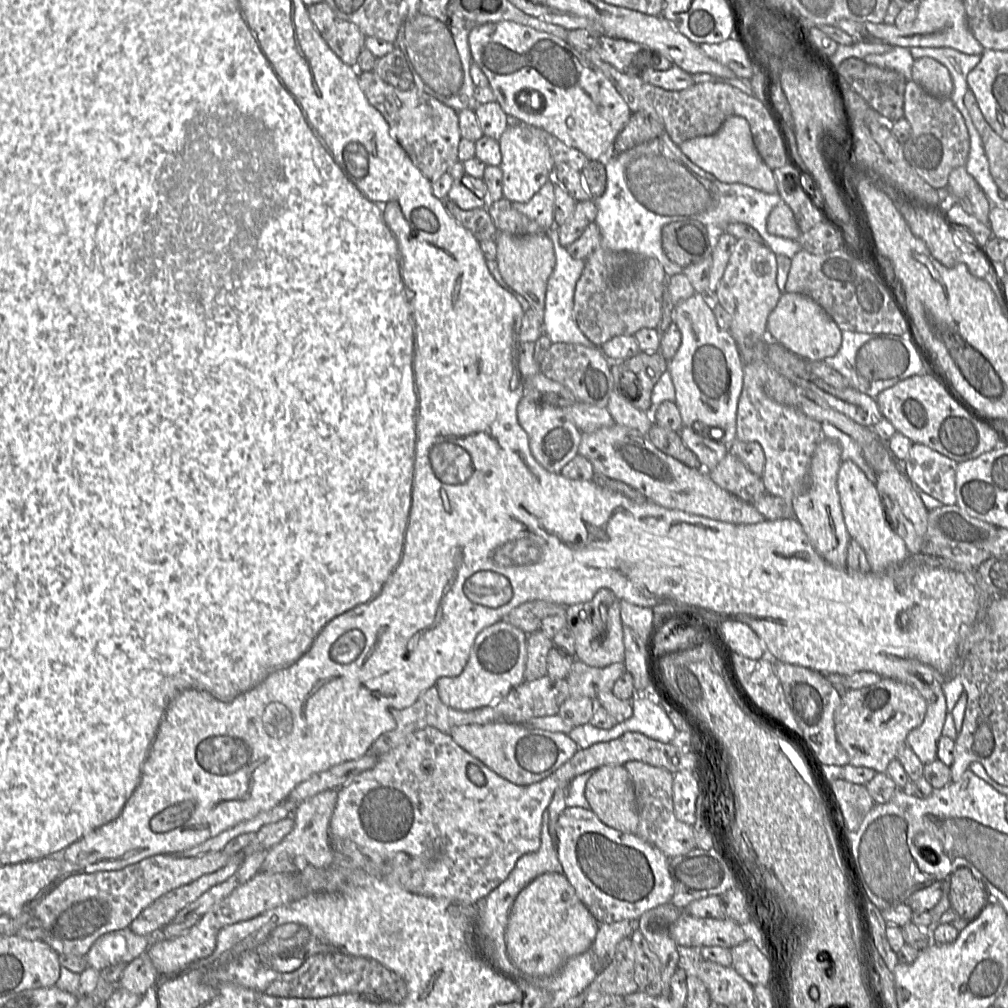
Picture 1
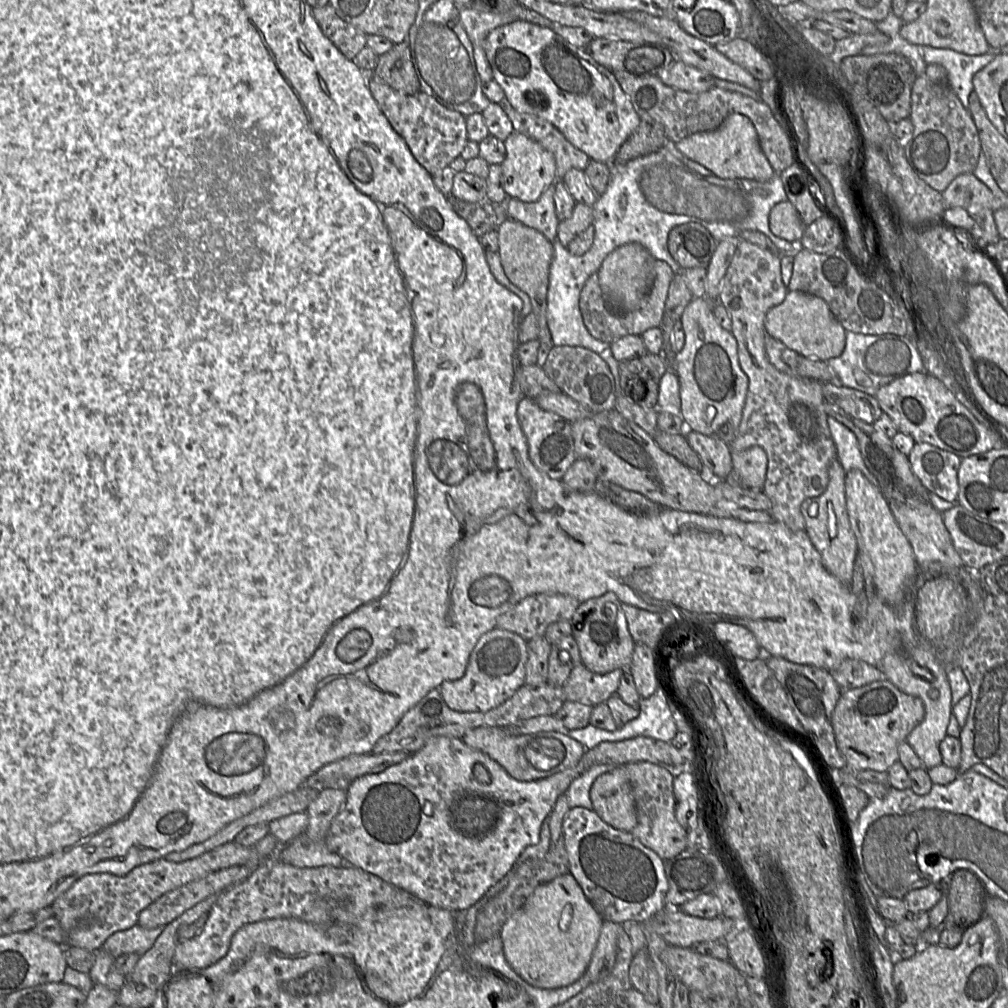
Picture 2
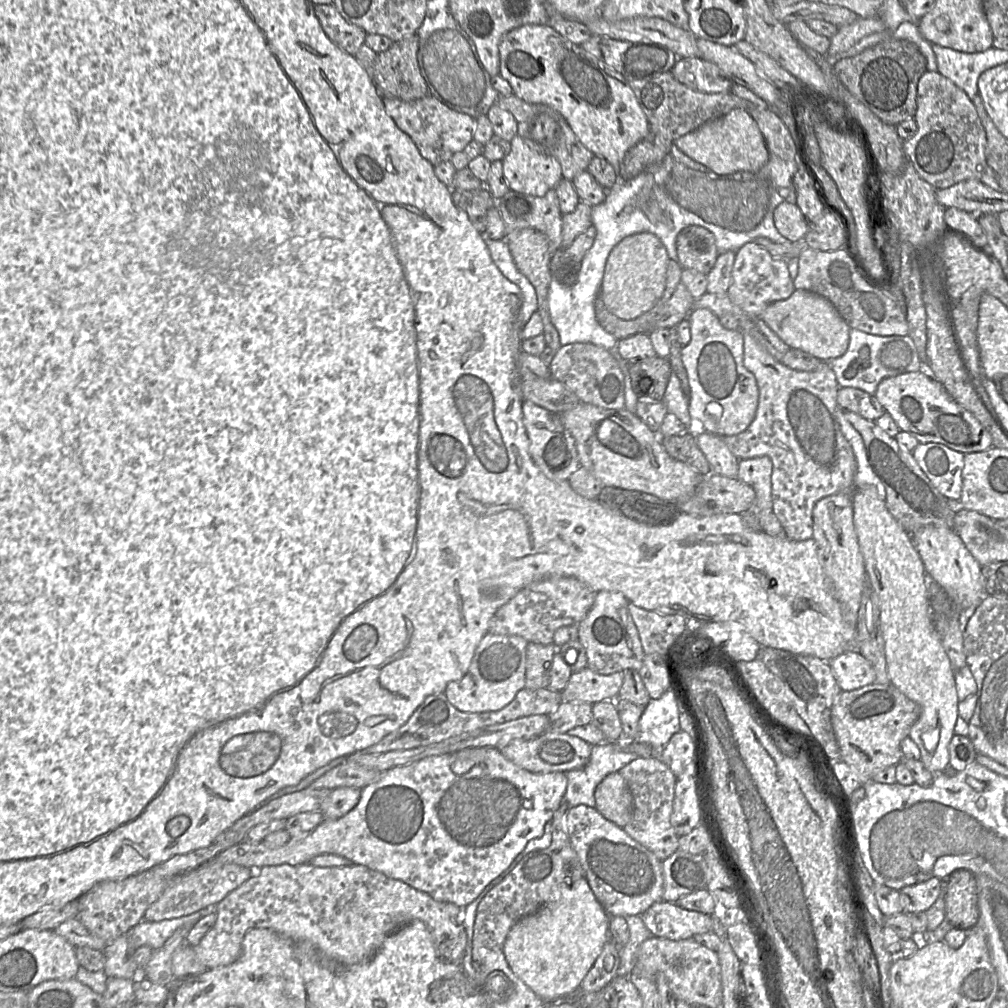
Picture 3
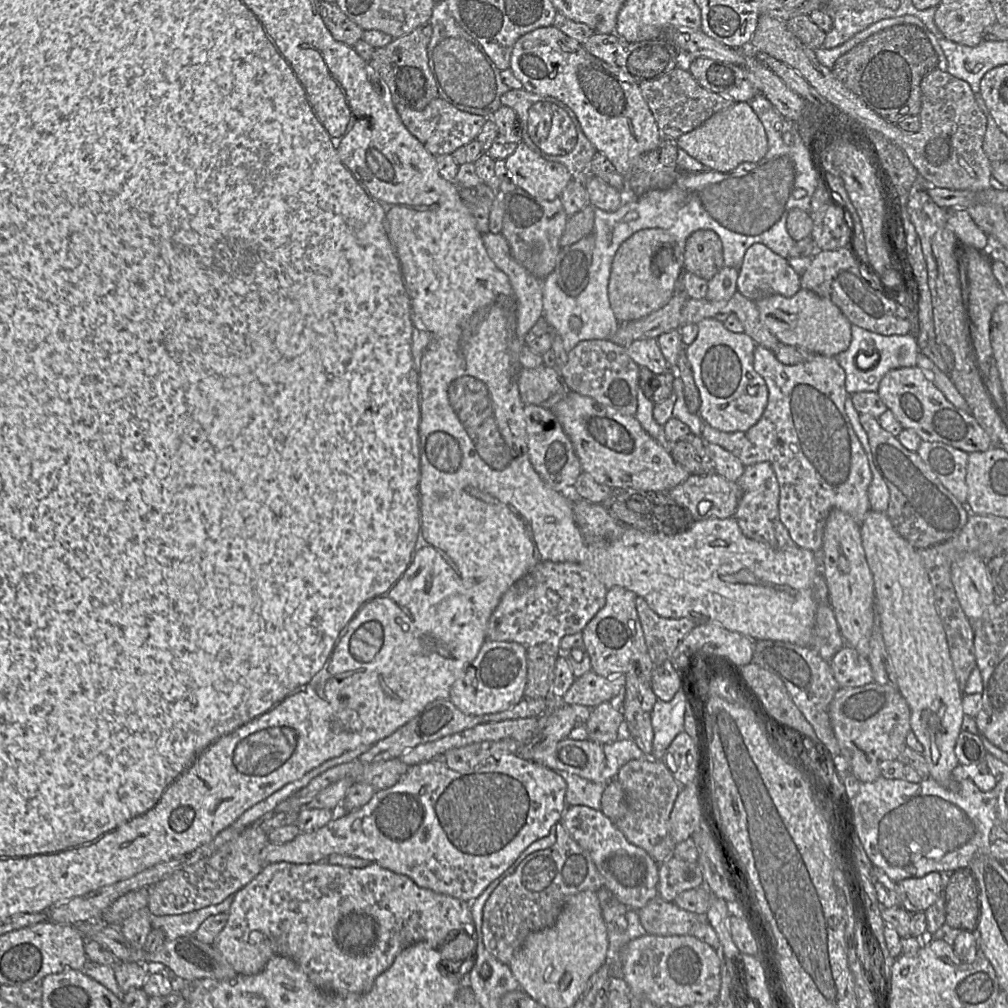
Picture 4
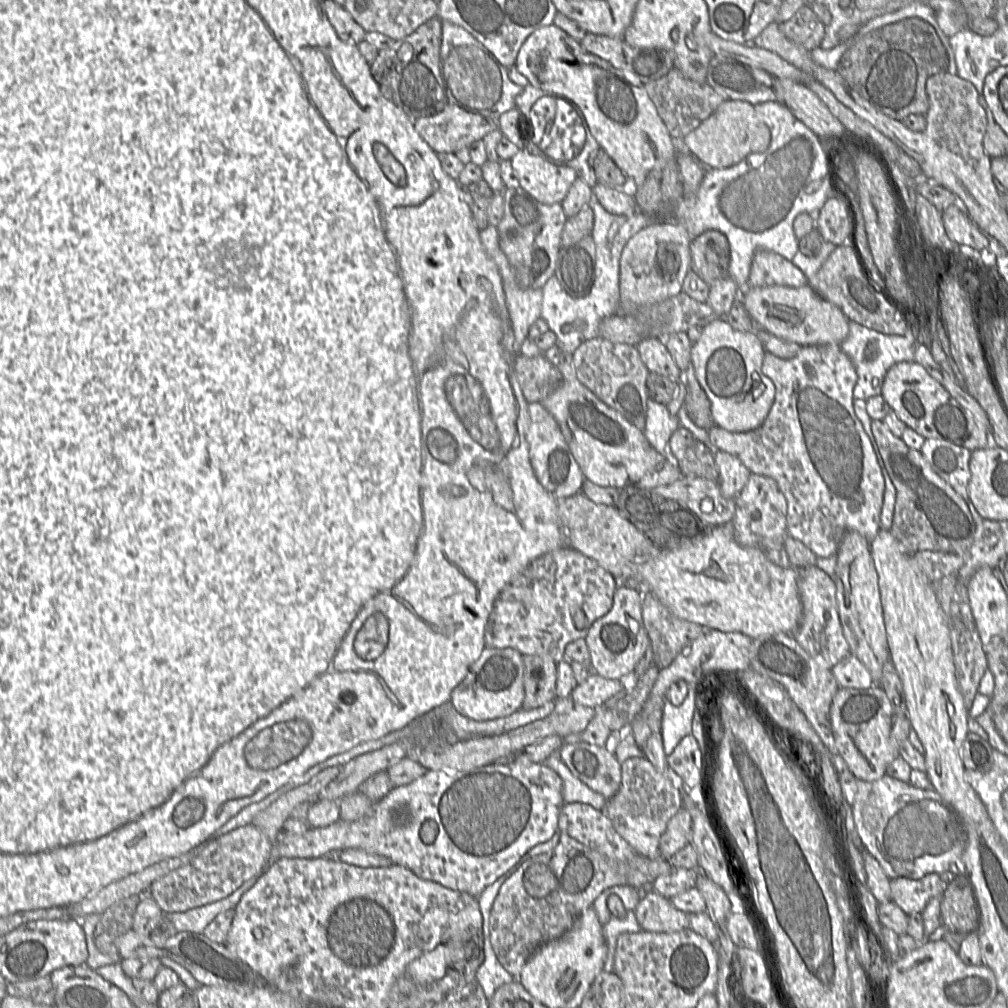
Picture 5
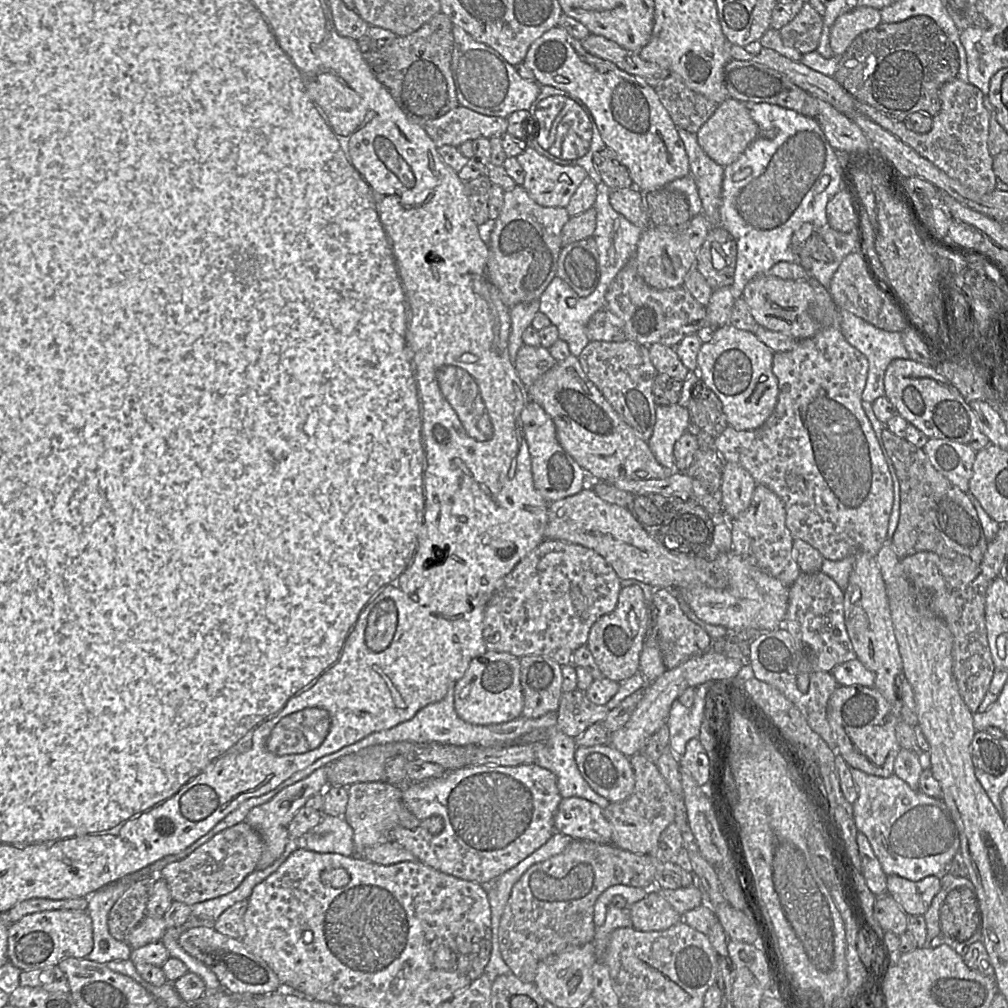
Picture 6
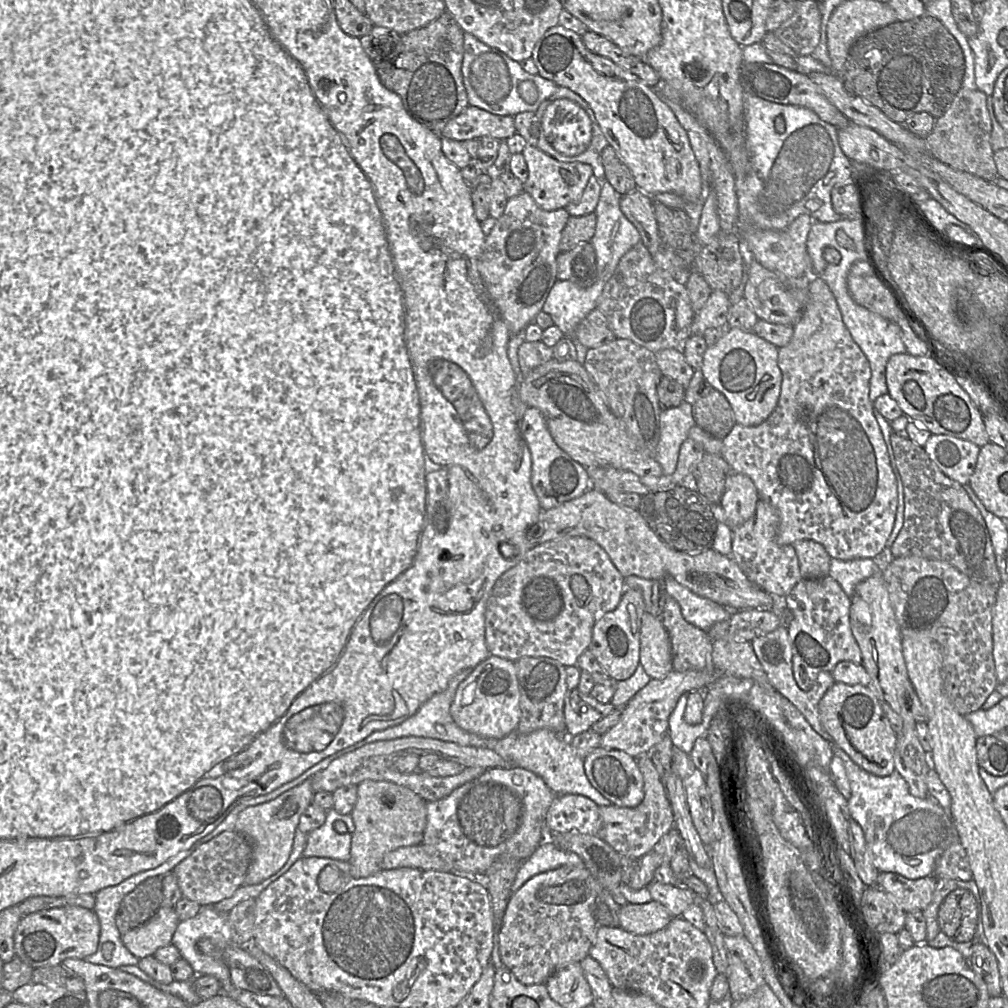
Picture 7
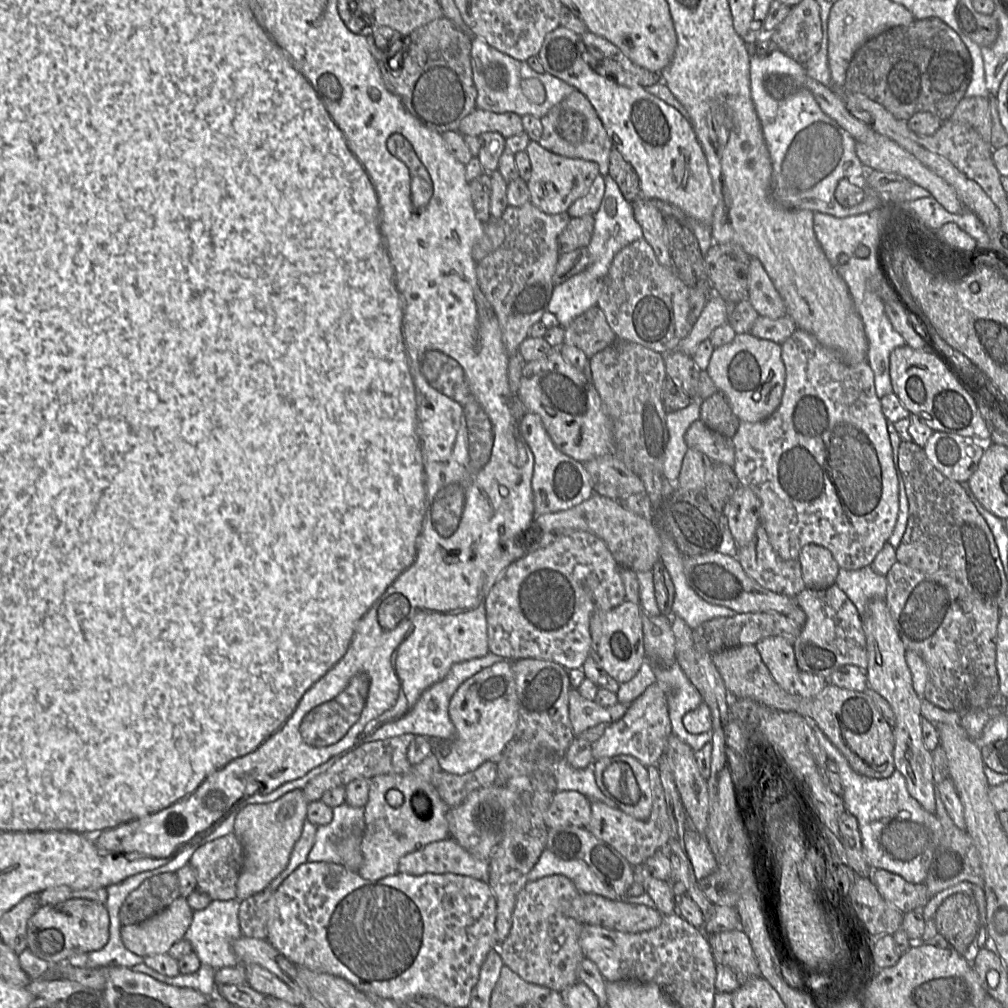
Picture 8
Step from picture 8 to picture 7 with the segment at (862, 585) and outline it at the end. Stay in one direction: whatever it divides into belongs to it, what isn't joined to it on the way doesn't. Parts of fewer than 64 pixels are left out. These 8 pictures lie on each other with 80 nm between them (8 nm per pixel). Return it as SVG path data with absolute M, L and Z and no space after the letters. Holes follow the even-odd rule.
M875 559L839 560L830 561L829 575L835 579L846 595L851 598L856 586L876 574L882 574Z

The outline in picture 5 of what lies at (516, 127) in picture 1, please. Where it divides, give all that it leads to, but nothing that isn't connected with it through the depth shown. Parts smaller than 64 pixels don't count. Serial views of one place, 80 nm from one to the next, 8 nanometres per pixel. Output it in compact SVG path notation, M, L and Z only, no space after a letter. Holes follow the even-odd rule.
M526 147L521 148L510 161L520 187L546 205L562 203L578 178L573 168L555 165Z

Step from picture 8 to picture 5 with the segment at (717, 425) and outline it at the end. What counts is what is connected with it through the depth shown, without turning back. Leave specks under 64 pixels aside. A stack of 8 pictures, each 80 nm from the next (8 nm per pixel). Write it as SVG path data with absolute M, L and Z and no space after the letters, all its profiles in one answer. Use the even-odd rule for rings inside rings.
M692 364L682 372L680 382L686 385L684 406L691 421L698 427L709 430L714 426L711 403L697 381Z

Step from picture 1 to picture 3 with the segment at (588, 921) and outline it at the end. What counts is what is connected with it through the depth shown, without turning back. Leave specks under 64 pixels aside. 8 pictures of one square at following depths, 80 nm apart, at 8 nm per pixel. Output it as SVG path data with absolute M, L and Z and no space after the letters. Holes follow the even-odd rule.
M582 878L561 885L539 910L516 922L506 937L502 951L513 973L542 1000L553 1003L579 989L585 975L610 939L609 922L610 916L596 899L586 879Z

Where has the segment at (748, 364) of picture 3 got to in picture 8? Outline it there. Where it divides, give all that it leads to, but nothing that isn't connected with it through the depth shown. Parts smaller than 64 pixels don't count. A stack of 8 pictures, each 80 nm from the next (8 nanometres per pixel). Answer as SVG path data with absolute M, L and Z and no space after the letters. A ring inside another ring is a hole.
M796 328L793 334L781 344L781 358L786 373L781 402L775 412L761 422L740 421L735 435L731 438L735 450L735 462L732 469L740 485L750 488L760 500L760 523L766 530L771 546L782 559L798 559L802 547L813 543L827 548L840 568L858 570L871 566L877 554L888 542L899 511L899 483L888 433L888 421L882 412L881 401L875 391L872 369L867 361L856 365L843 363L834 351L823 346L813 335L799 328Z

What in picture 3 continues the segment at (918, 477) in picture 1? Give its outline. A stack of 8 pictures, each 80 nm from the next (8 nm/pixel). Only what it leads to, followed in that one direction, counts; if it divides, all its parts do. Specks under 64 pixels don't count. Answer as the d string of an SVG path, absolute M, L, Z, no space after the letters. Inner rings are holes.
M918 443L912 452L920 468L945 497L960 500L965 454L940 443Z

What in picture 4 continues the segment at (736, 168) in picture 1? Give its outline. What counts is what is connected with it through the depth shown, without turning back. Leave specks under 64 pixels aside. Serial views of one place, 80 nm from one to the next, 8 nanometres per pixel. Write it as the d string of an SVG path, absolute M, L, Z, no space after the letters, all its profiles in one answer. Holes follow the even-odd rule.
M736 102L676 140L677 146L705 165L708 170L730 172L745 162L758 162L767 153L765 129L749 102Z

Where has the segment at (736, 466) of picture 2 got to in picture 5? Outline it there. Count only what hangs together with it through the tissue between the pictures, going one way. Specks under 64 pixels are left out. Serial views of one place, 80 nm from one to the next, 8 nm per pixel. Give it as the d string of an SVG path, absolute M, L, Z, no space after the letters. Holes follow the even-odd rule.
M751 473L748 482L734 500L736 510L731 523L736 542L744 547L754 547L761 550L770 561L780 567L791 567L784 545L788 534L787 504L776 481L767 476Z

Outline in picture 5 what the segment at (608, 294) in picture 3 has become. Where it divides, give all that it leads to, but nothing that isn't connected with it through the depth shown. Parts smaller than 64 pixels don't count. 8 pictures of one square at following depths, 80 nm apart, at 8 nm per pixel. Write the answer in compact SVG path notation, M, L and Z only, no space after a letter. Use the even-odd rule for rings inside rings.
M671 220L654 222L629 239L620 257L620 313L636 311L682 292L691 265L690 242L687 230Z

